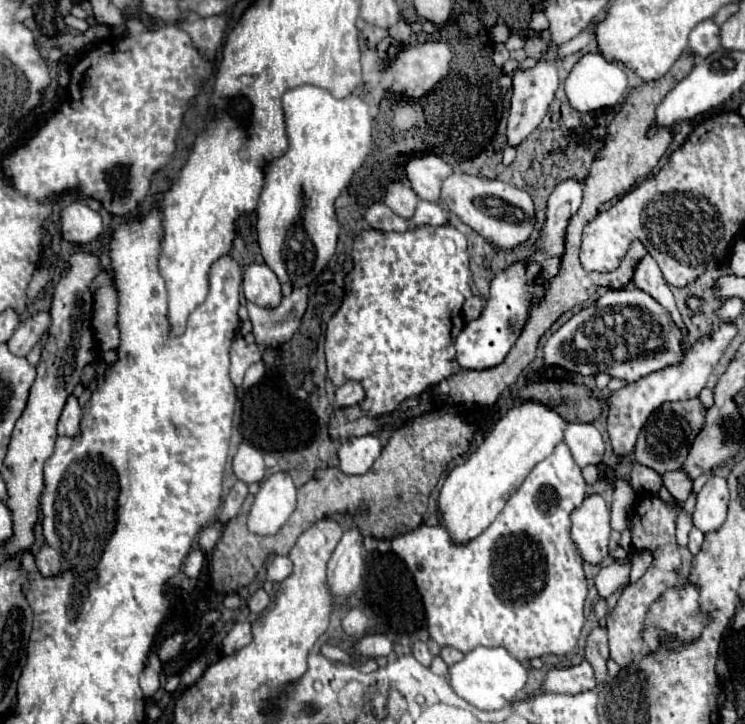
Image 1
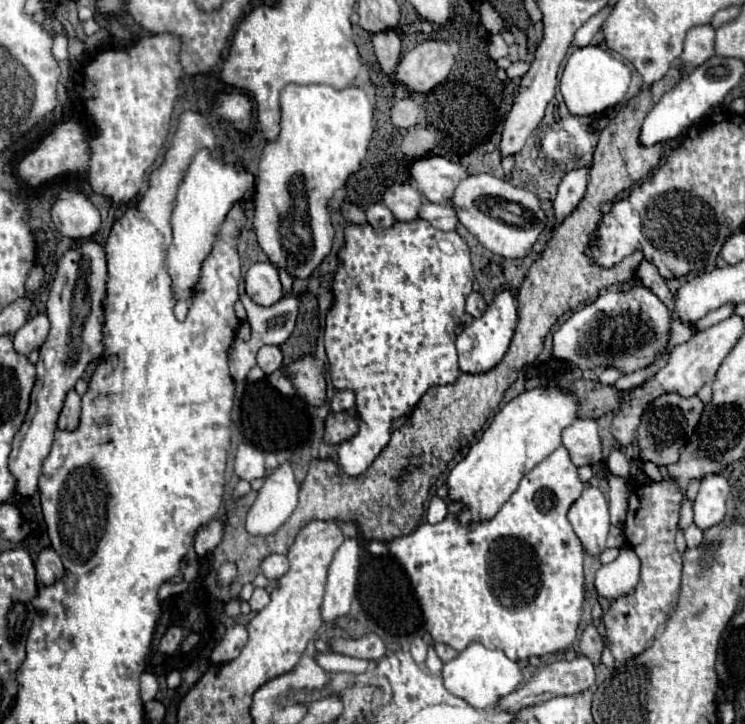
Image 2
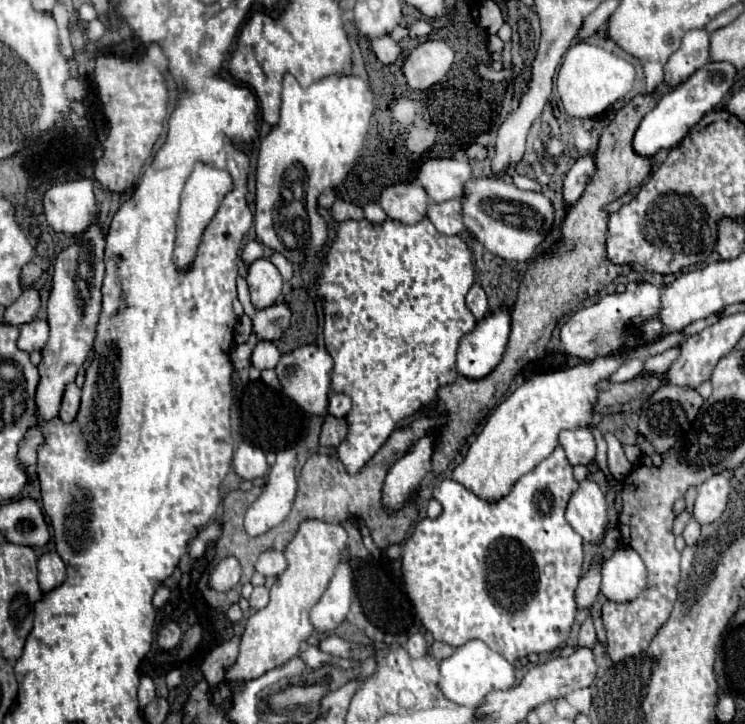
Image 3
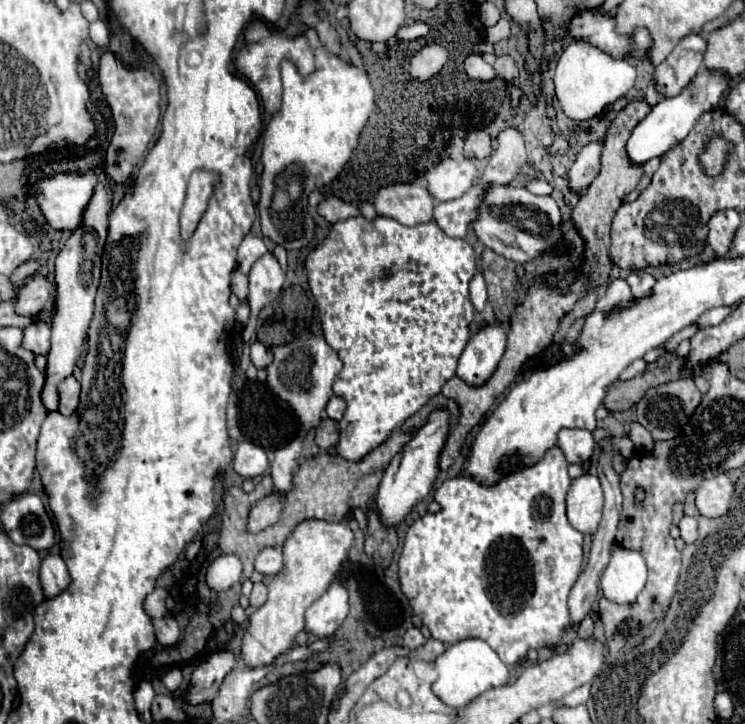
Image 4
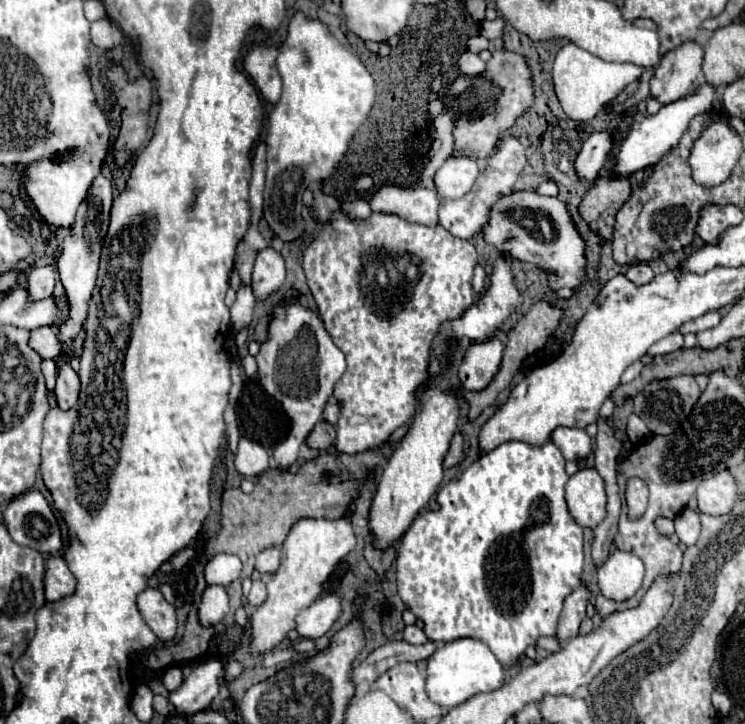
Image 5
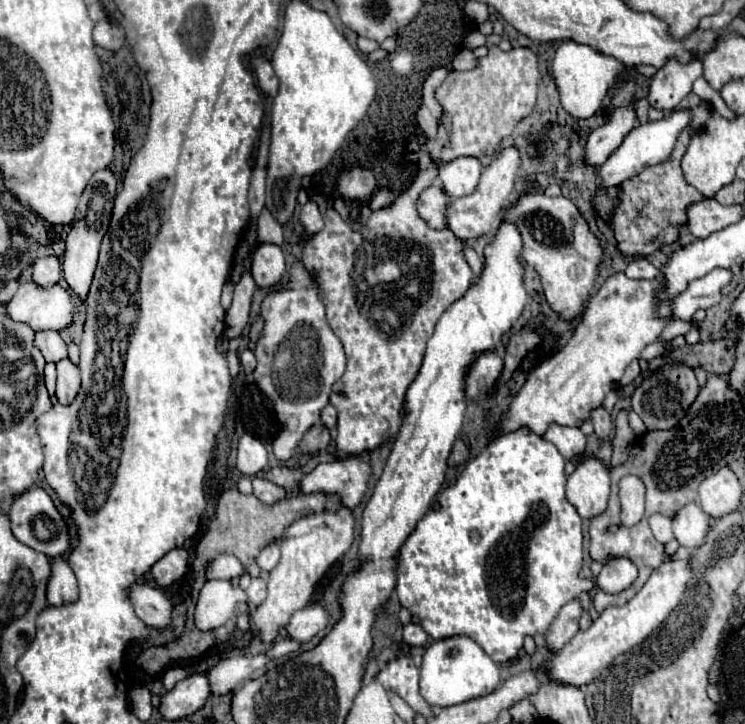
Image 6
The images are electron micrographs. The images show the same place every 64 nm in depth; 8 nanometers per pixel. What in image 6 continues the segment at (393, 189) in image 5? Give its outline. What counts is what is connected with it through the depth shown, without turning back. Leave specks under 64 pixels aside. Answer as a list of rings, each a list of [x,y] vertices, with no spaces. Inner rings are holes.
[[[436,182],[434,186],[426,188],[420,198],[418,198],[418,216],[422,216],[422,220],[426,220],[426,224],[430,228],[446,228],[446,218],[444,218],[444,210],[448,206],[448,196],[442,190],[442,186]],[[382,188],[382,190],[378,190],[378,192],[370,198],[370,208],[372,208],[372,210],[386,208],[386,206],[394,204],[394,200],[396,200],[396,198],[398,198],[398,196],[396,196],[394,192],[390,192],[388,188]]]

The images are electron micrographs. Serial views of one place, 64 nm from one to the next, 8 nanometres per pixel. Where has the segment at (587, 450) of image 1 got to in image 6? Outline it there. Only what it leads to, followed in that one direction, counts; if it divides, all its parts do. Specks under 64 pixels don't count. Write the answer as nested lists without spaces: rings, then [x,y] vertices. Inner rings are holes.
[[[552,424],[546,430],[544,440],[552,442],[566,460],[572,460],[572,458],[582,456],[586,452],[586,440],[588,438],[586,438],[586,434],[582,434],[580,428],[568,428],[568,426]]]

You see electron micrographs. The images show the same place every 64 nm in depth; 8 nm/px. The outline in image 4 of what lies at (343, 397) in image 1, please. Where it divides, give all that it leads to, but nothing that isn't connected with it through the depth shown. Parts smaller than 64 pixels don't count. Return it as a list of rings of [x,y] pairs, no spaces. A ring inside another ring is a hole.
[[[332,396],[330,402],[328,402],[328,406],[326,406],[326,414],[332,420],[340,420],[344,416],[344,410],[346,410],[346,402],[340,396]]]

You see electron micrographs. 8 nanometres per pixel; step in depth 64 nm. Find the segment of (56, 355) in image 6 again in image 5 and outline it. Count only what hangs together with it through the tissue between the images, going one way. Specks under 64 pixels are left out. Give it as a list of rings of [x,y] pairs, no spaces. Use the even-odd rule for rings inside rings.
[[[42,326],[36,330],[30,330],[30,348],[36,350],[42,358],[56,358],[60,354],[60,344],[56,338],[56,332],[50,326]]]

